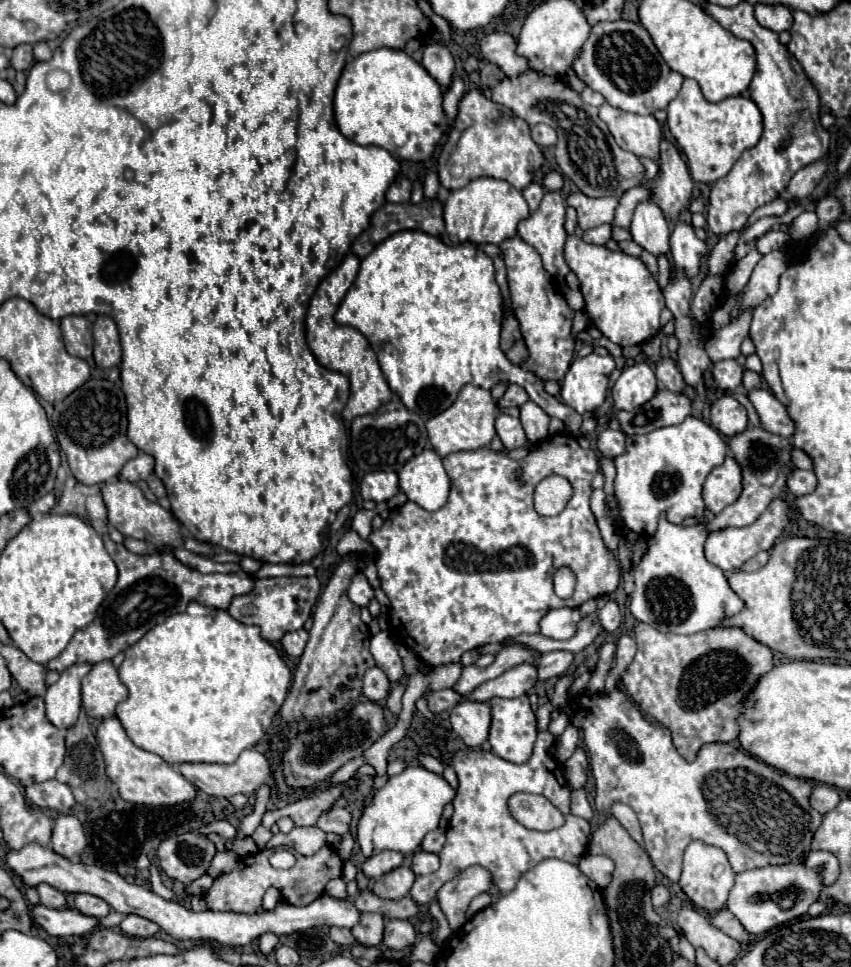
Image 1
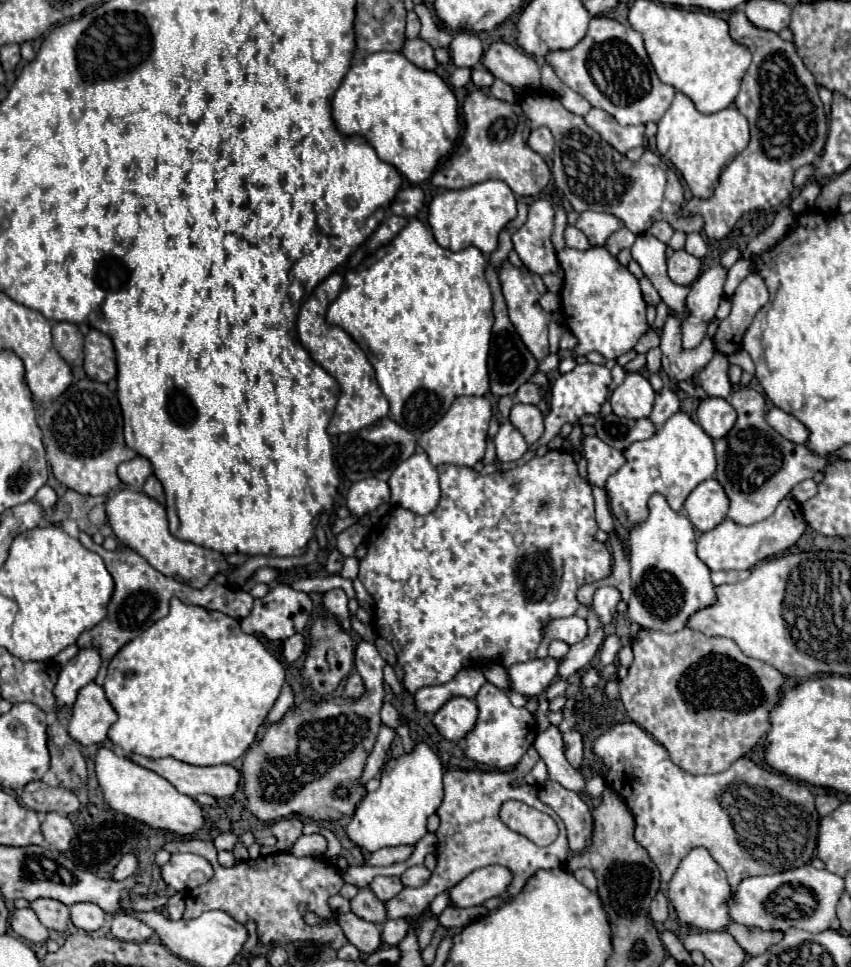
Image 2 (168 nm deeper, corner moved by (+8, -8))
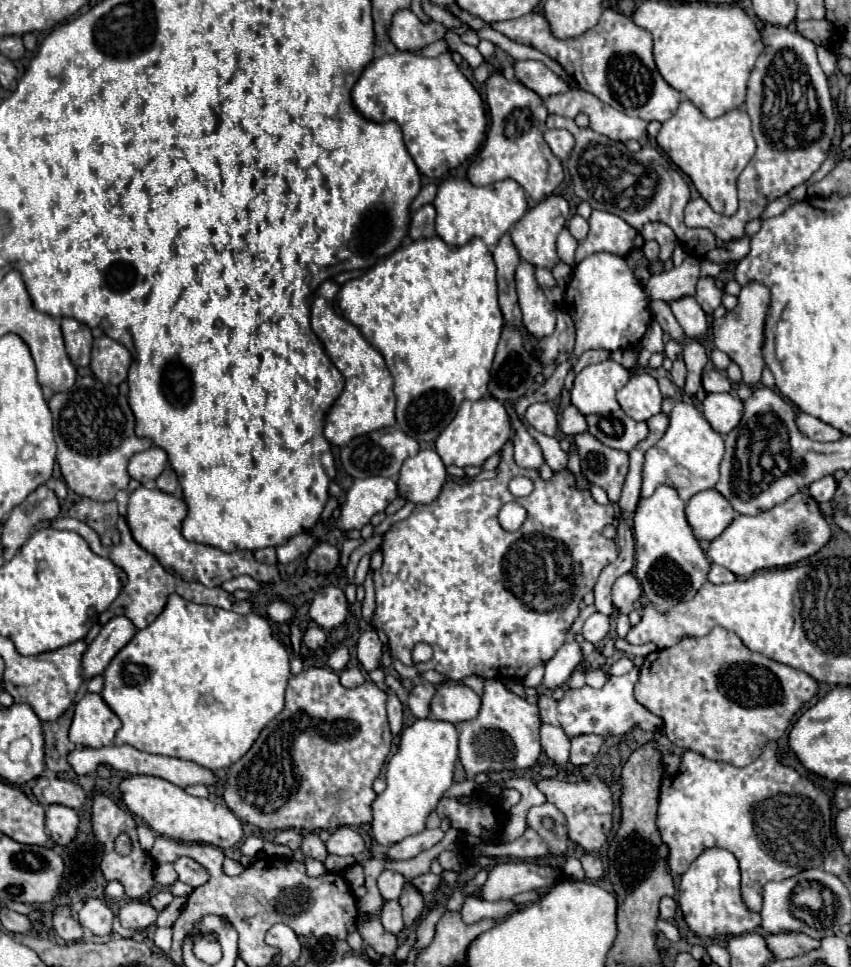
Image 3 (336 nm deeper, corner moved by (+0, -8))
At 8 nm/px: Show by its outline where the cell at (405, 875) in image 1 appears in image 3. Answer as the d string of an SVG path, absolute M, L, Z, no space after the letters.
M384 869L378 877L378 889L380 889L380 895L388 901L388 899L398 899L400 893L402 893L402 887L404 887L406 879L396 873L396 871L390 871L390 869Z

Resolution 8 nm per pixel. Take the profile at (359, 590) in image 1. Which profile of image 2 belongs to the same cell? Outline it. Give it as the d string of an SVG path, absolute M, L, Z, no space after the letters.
M332 589L332 591L324 593L322 603L324 603L324 607L326 607L326 611L330 615L340 617L342 621L348 619L348 597L346 597L346 593L342 589Z

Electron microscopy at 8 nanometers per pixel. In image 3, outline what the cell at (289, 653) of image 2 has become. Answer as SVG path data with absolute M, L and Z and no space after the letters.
M312 627L304 633L304 645L308 649L318 649L326 643L326 633L320 629L320 627Z

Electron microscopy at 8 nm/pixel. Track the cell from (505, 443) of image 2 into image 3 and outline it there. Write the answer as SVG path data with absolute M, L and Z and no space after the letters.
M514 421L514 461L524 469L540 469L544 465L544 455L538 441L526 431L522 421Z

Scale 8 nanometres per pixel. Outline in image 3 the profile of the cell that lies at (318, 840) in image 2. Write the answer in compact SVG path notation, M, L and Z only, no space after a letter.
M340 827L326 841L326 849L334 855L360 855L364 853L364 839L356 829Z

